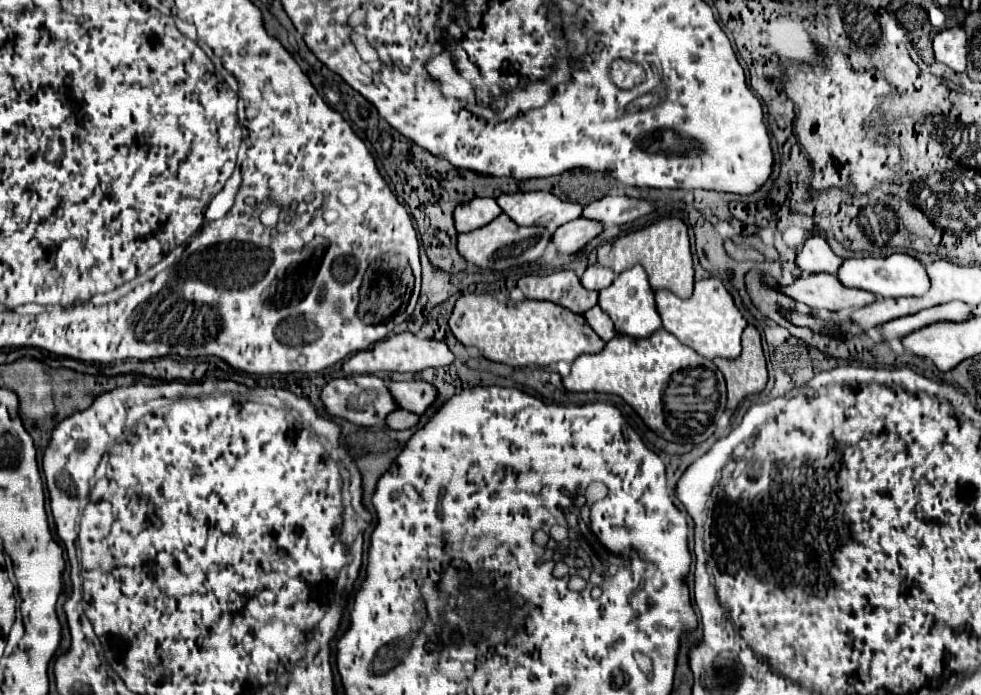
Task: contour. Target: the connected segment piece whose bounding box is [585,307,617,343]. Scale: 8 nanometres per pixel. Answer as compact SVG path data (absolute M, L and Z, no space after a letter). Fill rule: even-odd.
M599 307L587 311L587 313L585 313L585 321L589 323L589 327L591 327L605 343L611 341L611 339L617 335L617 333L615 333L615 327L613 327L613 321L611 321Z

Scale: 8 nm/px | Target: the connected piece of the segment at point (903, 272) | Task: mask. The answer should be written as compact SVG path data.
M893 253L889 257L863 257L863 259L843 259L837 279L845 287L855 287L881 297L911 297L923 295L927 291L925 267L911 255Z

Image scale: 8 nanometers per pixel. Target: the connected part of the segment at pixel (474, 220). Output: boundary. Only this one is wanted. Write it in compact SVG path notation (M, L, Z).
M475 197L455 209L455 227L459 233L475 231L501 215L501 207L493 197Z

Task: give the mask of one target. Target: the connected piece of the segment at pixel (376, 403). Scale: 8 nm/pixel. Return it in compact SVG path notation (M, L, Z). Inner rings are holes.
M351 375L351 377L333 379L331 383L327 383L323 387L321 399L331 415L343 417L343 419L347 419L351 423L359 423L359 425L381 425L387 421L387 415L391 415L393 411L399 409L387 383L375 375Z

